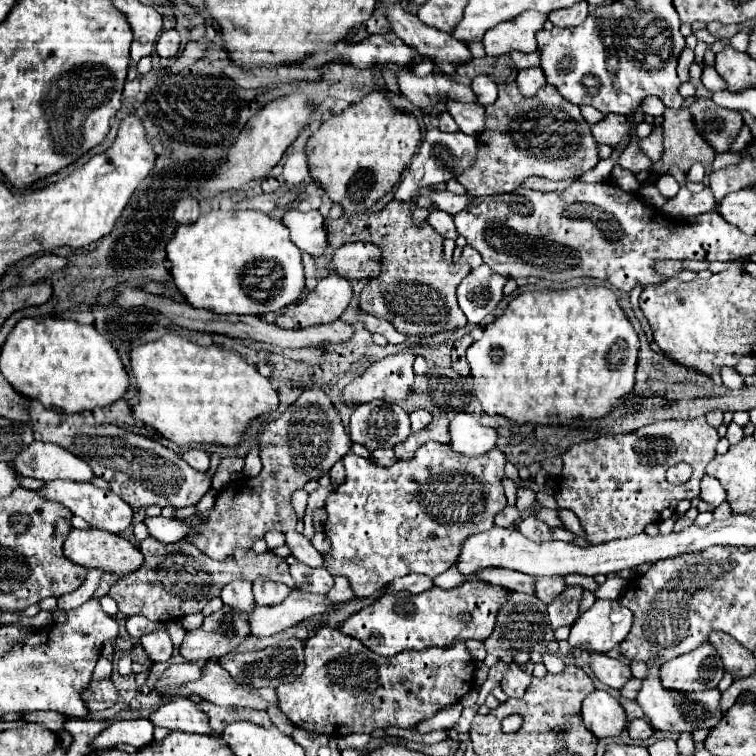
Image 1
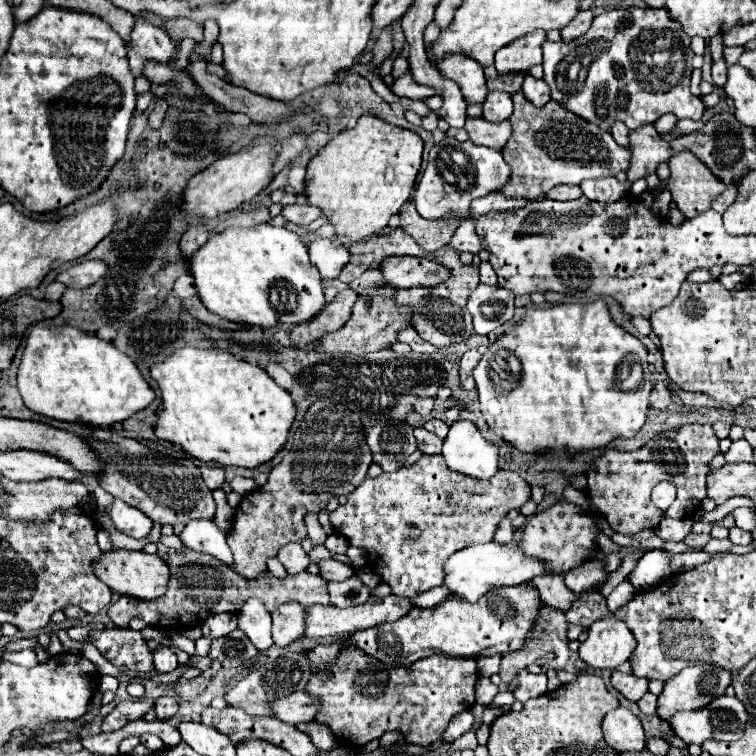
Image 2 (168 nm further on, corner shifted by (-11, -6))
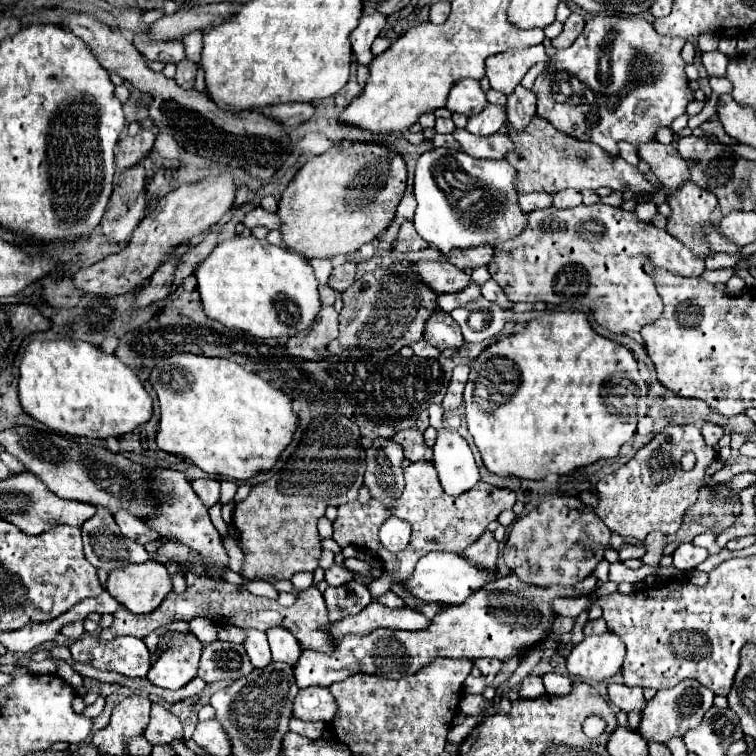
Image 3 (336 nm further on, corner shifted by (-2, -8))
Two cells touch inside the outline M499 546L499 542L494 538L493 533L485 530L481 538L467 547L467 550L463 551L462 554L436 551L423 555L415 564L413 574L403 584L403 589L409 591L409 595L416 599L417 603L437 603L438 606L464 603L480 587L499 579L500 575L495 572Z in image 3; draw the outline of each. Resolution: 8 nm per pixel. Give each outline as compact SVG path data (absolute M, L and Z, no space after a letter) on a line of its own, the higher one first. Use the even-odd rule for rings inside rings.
M485 530L478 541L472 543L466 551L462 552L462 556L465 560L470 560L472 564L476 564L480 568L495 572L499 546L499 542L494 538L493 533Z
M436 551L423 555L419 562L415 564L415 570L407 582L403 584L403 589L409 591L409 595L417 600L417 603L437 603L438 606L458 605L466 602L470 595L486 586L486 583L494 582L500 575L496 572L489 572L486 568L480 568L472 564L470 560L465 560L462 554L444 553Z

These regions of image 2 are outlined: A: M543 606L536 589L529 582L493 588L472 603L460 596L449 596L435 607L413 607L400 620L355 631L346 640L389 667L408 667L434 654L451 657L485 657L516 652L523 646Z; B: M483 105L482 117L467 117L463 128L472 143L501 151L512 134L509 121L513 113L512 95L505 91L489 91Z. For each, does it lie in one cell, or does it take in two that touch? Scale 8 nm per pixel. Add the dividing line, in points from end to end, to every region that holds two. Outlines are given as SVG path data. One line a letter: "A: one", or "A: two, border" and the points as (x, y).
A: one
B: two, border (482, 117), (493, 122), (504, 119), (508, 120)

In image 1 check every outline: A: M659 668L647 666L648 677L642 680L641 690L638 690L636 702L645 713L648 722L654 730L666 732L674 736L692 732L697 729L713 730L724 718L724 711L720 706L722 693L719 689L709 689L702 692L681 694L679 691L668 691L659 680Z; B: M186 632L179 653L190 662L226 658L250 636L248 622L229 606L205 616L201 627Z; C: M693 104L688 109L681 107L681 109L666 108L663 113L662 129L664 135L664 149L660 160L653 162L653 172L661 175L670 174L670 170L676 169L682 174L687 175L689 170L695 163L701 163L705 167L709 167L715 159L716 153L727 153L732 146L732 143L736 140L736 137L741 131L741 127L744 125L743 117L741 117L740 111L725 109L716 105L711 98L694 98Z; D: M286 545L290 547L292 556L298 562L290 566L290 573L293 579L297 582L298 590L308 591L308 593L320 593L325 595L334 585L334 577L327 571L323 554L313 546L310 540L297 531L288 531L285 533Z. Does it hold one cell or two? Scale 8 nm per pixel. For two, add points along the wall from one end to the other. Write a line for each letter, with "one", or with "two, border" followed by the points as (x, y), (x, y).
A: one
B: one
C: two, border (688, 108), (693, 126), (715, 153)
D: two, border (298, 562), (303, 562), (313, 567), (324, 567)

